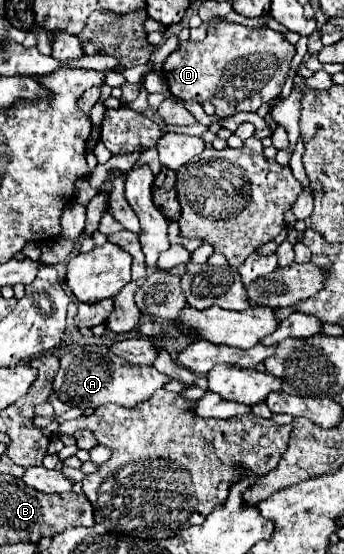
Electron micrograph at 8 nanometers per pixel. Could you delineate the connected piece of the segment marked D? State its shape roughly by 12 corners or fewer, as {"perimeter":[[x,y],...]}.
{"perimeter":[[213,16],[163,64],[175,98],[219,118],[281,94],[281,32]]}

